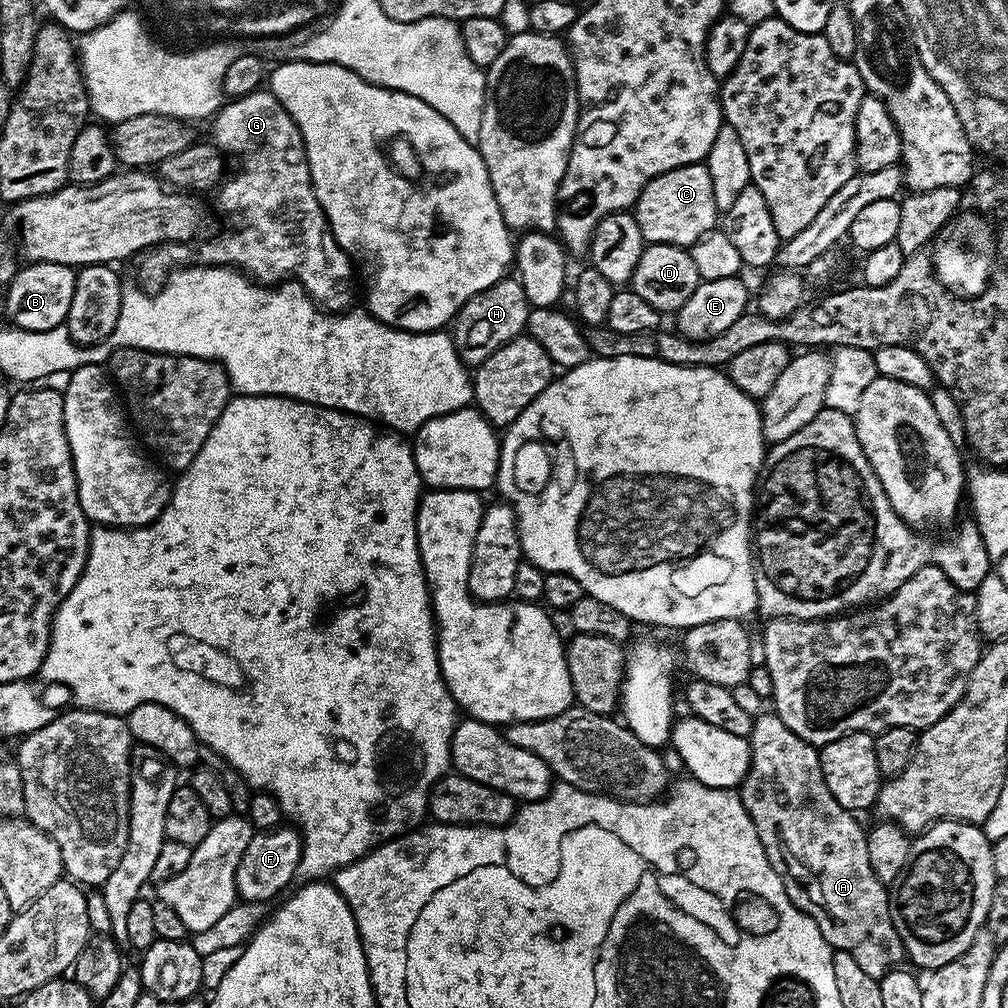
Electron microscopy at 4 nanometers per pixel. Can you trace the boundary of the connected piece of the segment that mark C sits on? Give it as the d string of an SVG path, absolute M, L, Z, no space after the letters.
M707 163L687 164L666 174L658 174L638 194L634 205L638 230L648 244L673 244L691 249L718 224L718 213L714 202L714 182L710 182Z

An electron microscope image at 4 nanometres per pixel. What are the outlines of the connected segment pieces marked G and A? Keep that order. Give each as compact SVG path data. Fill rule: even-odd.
M261 90L225 103L211 124L211 143L229 157L236 156L240 169L233 176L231 173L215 193L217 206L228 215L229 232L206 241L196 252L200 259L197 261L204 266L219 264L225 268L235 268L261 286L275 286L285 278L291 278L304 287L310 299L323 311L340 314L351 309L354 265L342 246L338 246L316 191L312 189L306 146L294 118L290 118L271 91Z
M772 710L765 711L753 719L752 733L746 739L748 749L752 752L752 765L744 775L744 781L738 785L740 800L744 804L746 814L750 814L750 818L754 822L754 830L758 830L758 838L762 842L762 850L766 850L766 858L770 858L770 866L780 875L786 886L786 894L790 898L790 902L794 906L798 906L798 910L802 910L807 916L814 918L818 930L822 930L822 938L826 938L826 942L831 948L850 954L850 958L854 958L854 962L858 962L858 966L862 966L862 970L866 970L866 974L879 978L891 968L901 967L906 960L904 943L892 921L889 889L882 882L878 882L874 869L870 866L870 850L868 849L868 834L865 825L860 825L856 821L859 819L853 813L838 806L838 798L834 798L834 794L830 794L830 786L826 786L826 782L822 778L822 766L817 745L807 744L805 740L798 738L798 734L794 734L794 730L790 730L786 726L786 722L782 722L782 718Z

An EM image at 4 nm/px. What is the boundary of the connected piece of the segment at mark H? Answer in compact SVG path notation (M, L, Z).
M505 278L494 282L486 290L474 294L464 305L460 307L460 313L450 325L450 335L462 362L469 369L480 367L494 350L506 346L514 337L521 335L528 327L528 313L530 305L522 285L516 278Z

